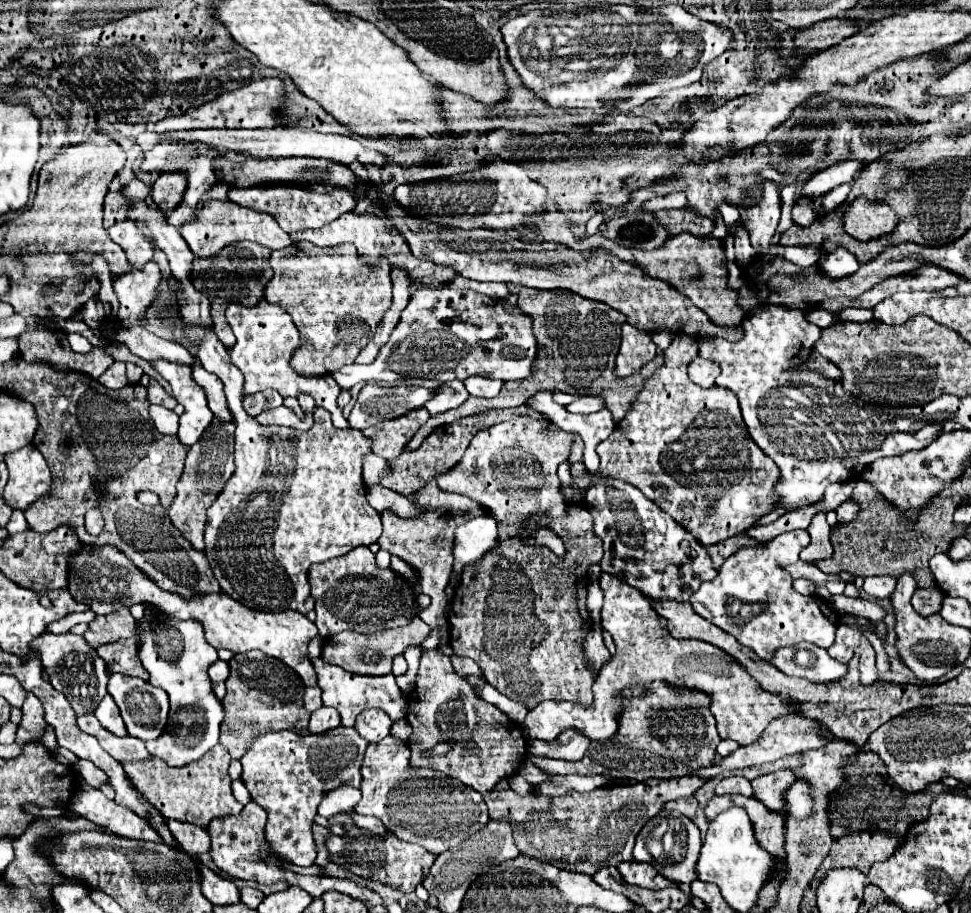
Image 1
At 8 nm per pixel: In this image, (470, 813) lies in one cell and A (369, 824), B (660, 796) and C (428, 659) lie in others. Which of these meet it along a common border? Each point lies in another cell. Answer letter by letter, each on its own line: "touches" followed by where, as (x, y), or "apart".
A: touches (373, 816)
B: touches (487, 808)
C: touches (472, 788)

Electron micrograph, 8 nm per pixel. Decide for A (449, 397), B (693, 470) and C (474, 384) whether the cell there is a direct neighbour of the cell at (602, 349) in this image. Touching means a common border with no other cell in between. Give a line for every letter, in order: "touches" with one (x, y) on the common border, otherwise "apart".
A: touches (452, 408)
B: touches (641, 390)
C: touches (487, 397)

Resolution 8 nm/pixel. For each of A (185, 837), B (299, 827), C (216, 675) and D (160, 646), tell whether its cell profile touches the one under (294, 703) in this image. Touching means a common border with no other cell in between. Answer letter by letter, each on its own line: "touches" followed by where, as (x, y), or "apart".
A: apart
B: touches (269, 732)
C: touches (226, 680)
D: touches (221, 721)

